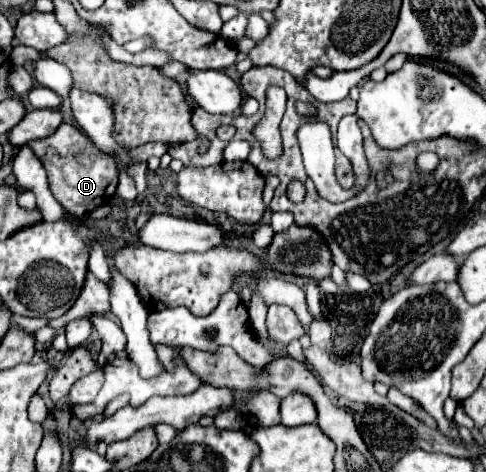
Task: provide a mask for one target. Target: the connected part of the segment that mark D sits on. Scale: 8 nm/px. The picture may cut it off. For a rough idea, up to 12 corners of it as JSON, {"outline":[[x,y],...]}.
{"outline":[[61,126],[29,144],[49,190],[73,216],[117,190],[111,154],[83,130]]}

